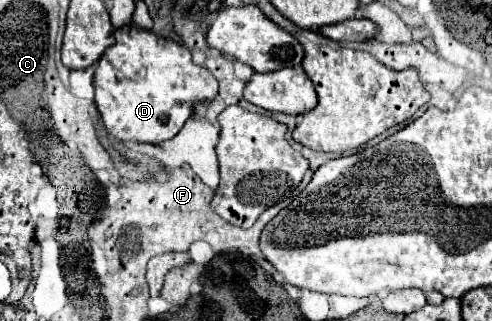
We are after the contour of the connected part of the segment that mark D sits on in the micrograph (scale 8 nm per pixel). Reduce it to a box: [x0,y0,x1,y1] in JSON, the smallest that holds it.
[94,25,218,143]

